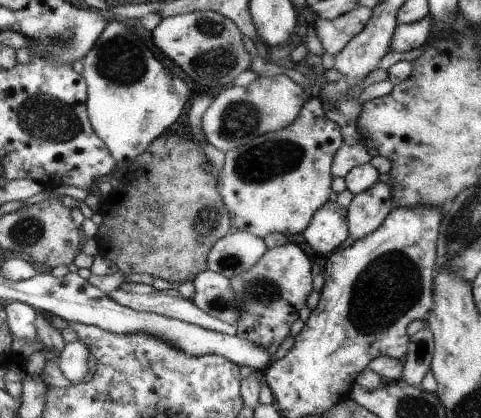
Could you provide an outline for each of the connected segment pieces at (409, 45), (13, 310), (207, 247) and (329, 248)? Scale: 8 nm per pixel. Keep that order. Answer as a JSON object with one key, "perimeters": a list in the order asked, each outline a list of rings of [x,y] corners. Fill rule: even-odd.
{"perimeters":[[[[425,17],[416,23],[402,23],[396,26],[389,52],[408,52],[423,46],[432,33],[432,19]]],[[[19,301],[7,302],[5,306],[8,330],[16,336],[16,339],[39,343],[38,330],[34,324],[38,311]]],[[[164,132],[164,135],[152,143],[146,152],[140,155],[130,166],[127,166],[119,183],[108,188],[104,204],[102,204],[102,208],[105,209],[102,212],[104,222],[98,226],[98,233],[94,237],[98,242],[99,255],[111,260],[116,264],[117,269],[126,275],[129,273],[151,273],[172,284],[194,281],[200,272],[208,270],[207,256],[209,252],[215,247],[218,240],[232,234],[236,230],[236,226],[232,225],[232,210],[224,203],[224,198],[220,194],[219,176],[215,172],[205,170],[205,164],[210,164],[210,162],[208,154],[202,148],[201,141],[188,140],[188,138],[182,138],[178,134],[166,134]]],[[[328,202],[316,212],[302,236],[318,255],[327,258],[328,254],[339,250],[348,238],[347,215],[347,209],[338,202]]]]}

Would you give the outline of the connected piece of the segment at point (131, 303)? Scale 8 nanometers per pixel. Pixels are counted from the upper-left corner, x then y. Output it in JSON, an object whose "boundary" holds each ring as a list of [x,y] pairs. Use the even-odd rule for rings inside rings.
{"boundary":[[[115,289],[106,292],[108,300],[114,300],[114,303],[138,312],[150,312],[158,316],[166,316],[174,320],[180,320],[194,326],[200,326],[206,330],[228,334],[228,336],[237,335],[235,324],[226,324],[206,312],[202,312],[192,300],[186,300],[177,291],[173,292],[152,292],[152,294],[134,294],[124,292],[121,289]]]}

